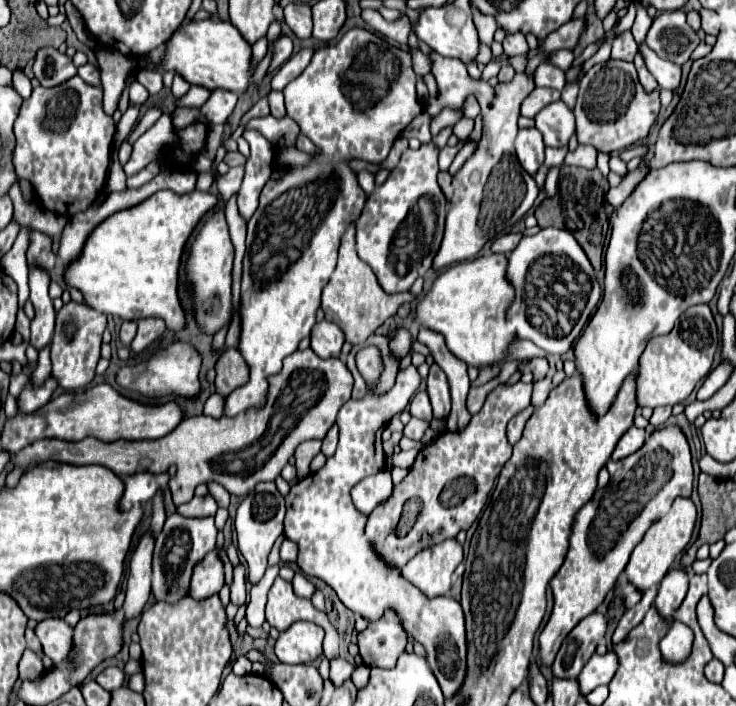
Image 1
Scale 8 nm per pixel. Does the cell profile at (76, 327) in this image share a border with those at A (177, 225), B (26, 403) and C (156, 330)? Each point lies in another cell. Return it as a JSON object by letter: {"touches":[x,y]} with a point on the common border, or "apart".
{"A":{"touches":[96,309]},"B":{"touches":[54,380]},"C":"apart"}

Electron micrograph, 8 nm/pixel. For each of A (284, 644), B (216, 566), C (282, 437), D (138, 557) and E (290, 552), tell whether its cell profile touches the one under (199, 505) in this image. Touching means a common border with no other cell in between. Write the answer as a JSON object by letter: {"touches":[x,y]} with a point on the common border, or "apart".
{"A":"apart","B":"apart","C":{"touches":[186,501]},"D":"apart","E":"apart"}

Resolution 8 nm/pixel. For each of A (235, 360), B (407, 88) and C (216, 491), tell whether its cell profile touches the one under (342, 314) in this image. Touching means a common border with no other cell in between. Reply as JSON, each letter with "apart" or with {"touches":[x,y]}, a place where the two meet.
{"A":"apart","B":{"touches":[336,263]},"C":"apart"}

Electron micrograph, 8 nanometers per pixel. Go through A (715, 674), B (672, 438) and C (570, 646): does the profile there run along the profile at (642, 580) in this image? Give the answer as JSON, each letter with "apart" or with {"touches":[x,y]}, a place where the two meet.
{"A":"apart","B":{"touches":[651,525]},"C":"apart"}

